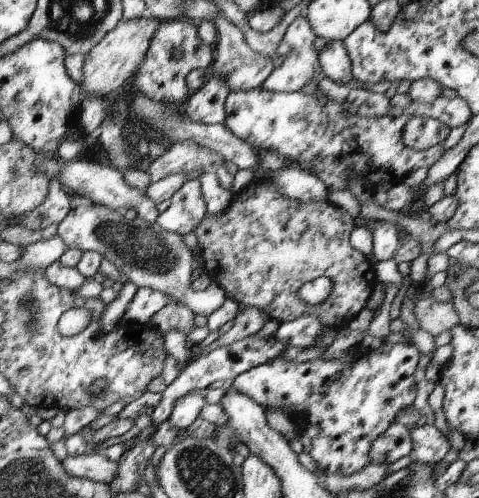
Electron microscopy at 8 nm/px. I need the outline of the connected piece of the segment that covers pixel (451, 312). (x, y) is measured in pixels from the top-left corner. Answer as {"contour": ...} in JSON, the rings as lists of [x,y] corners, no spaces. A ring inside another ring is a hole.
{"contour":[[[433,298],[417,300],[415,316],[417,316],[419,328],[429,332],[433,338],[459,324],[459,314],[455,312],[453,302],[435,302]]]}

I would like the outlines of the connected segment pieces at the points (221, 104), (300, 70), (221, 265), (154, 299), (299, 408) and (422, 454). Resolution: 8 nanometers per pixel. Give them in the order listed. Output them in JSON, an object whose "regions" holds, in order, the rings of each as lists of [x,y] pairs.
{"regions":[[[[211,78],[199,90],[191,92],[185,104],[181,104],[181,114],[197,124],[225,124],[225,98],[229,88],[219,78]]],[[[305,14],[297,16],[283,36],[283,42],[291,46],[291,54],[283,60],[283,64],[273,70],[263,82],[261,90],[267,92],[299,92],[311,78],[321,80],[321,66],[319,66],[319,54],[313,48],[313,40],[317,36],[311,30],[309,20]]],[[[261,178],[257,182],[251,182],[251,186],[243,194],[235,194],[225,212],[221,212],[219,216],[205,214],[193,232],[199,242],[197,246],[201,248],[199,256],[203,260],[203,272],[209,276],[209,280],[217,282],[225,296],[235,300],[239,308],[259,308],[267,312],[269,320],[277,320],[279,324],[297,320],[301,316],[311,316],[315,308],[311,304],[305,304],[297,292],[307,282],[313,282],[317,278],[329,278],[331,292],[319,304],[319,322],[323,324],[323,328],[341,330],[365,308],[377,284],[377,278],[373,274],[373,262],[369,262],[349,242],[353,228],[355,220],[343,208],[337,208],[329,200],[291,200],[285,198],[269,178]]],[[[137,288],[133,294],[133,300],[129,302],[129,308],[125,308],[121,322],[137,322],[147,324],[149,318],[153,318],[161,308],[167,306],[171,298],[165,292],[155,292],[151,288]]],[[[381,344],[377,350],[345,350],[337,358],[325,360],[309,360],[309,362],[291,362],[287,358],[275,358],[261,366],[255,366],[243,374],[239,374],[227,388],[235,388],[249,398],[253,398],[265,410],[281,410],[293,418],[295,426],[301,432],[301,446],[307,456],[317,464],[317,478],[327,478],[333,474],[349,476],[361,472],[365,466],[371,464],[369,450],[371,444],[381,436],[397,418],[397,414],[411,406],[415,398],[415,384],[413,372],[417,368],[417,360],[421,358],[419,350],[409,344]]],[[[417,424],[411,430],[411,454],[417,464],[435,466],[441,460],[449,460],[451,442],[435,428],[435,426],[419,426]]]]}

